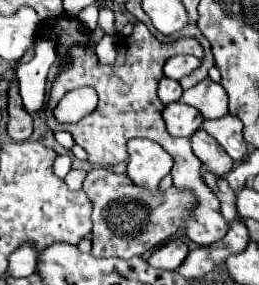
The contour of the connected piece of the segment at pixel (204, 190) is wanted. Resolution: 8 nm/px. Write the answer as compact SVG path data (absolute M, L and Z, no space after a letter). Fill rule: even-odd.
M135 22L135 30L131 36L123 38L117 48L117 60L109 66L99 66L97 56L91 46L73 46L73 48L63 48L59 46L57 50L59 58L63 60L63 70L55 78L53 88L51 88L51 100L45 108L47 114L47 126L53 132L67 130L73 134L75 142L83 146L89 154L89 162L101 168L115 166L127 158L127 142L133 138L149 138L157 142L167 154L171 154L175 166L171 170L173 184L179 188L191 188L195 194L199 194L199 210L195 210L195 218L187 222L187 236L199 244L199 246L209 246L217 240L221 240L227 234L229 222L221 214L221 202L219 198L205 186L201 178L201 160L193 154L189 138L175 138L167 132L165 122L163 122L163 108L165 104L157 96L157 84L163 78L163 64L175 56L175 54L193 54L197 58L203 56L203 48L197 40L193 38L183 38L175 42L159 42L149 28L143 22ZM81 86L91 86L99 94L99 104L97 108L81 118L77 124L59 124L59 120L53 116L55 106L61 102L61 98Z

